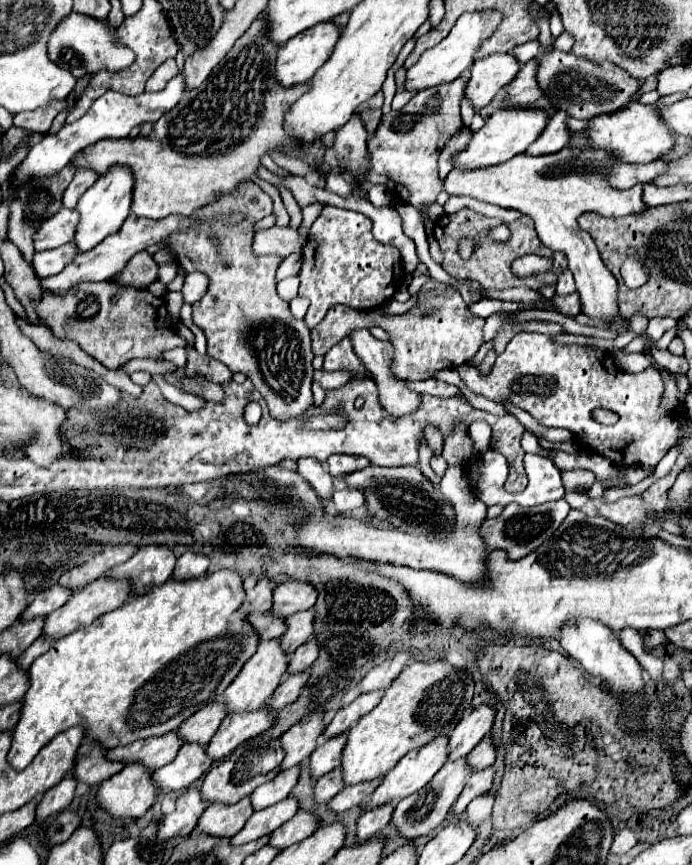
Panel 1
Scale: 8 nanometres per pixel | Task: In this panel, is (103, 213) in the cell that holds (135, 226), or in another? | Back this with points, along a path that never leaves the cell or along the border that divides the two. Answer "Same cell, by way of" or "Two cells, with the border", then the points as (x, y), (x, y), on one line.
Two cells, with the border (77, 254), (86, 254), (90, 249), (97, 247), (102, 241), (105, 241), (110, 235), (117, 233), (126, 222), (128, 215), (131, 214)

